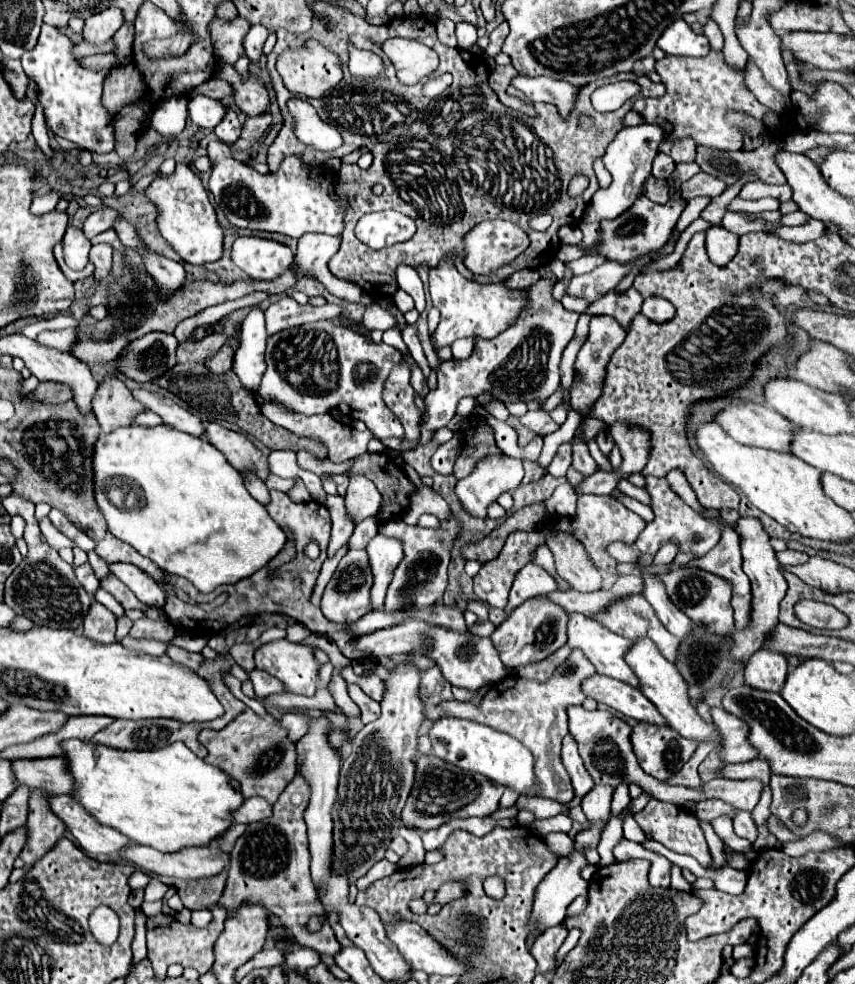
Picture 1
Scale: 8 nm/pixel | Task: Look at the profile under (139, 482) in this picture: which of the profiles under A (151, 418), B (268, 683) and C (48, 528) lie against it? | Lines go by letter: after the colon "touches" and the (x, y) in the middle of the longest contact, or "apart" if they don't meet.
A: touches (147, 426)
B: apart
C: apart

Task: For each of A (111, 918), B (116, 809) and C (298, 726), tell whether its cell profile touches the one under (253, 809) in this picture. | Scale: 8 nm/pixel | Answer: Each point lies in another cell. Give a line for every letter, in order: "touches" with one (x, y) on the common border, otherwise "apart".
A: apart
B: touches (236, 810)
C: apart

